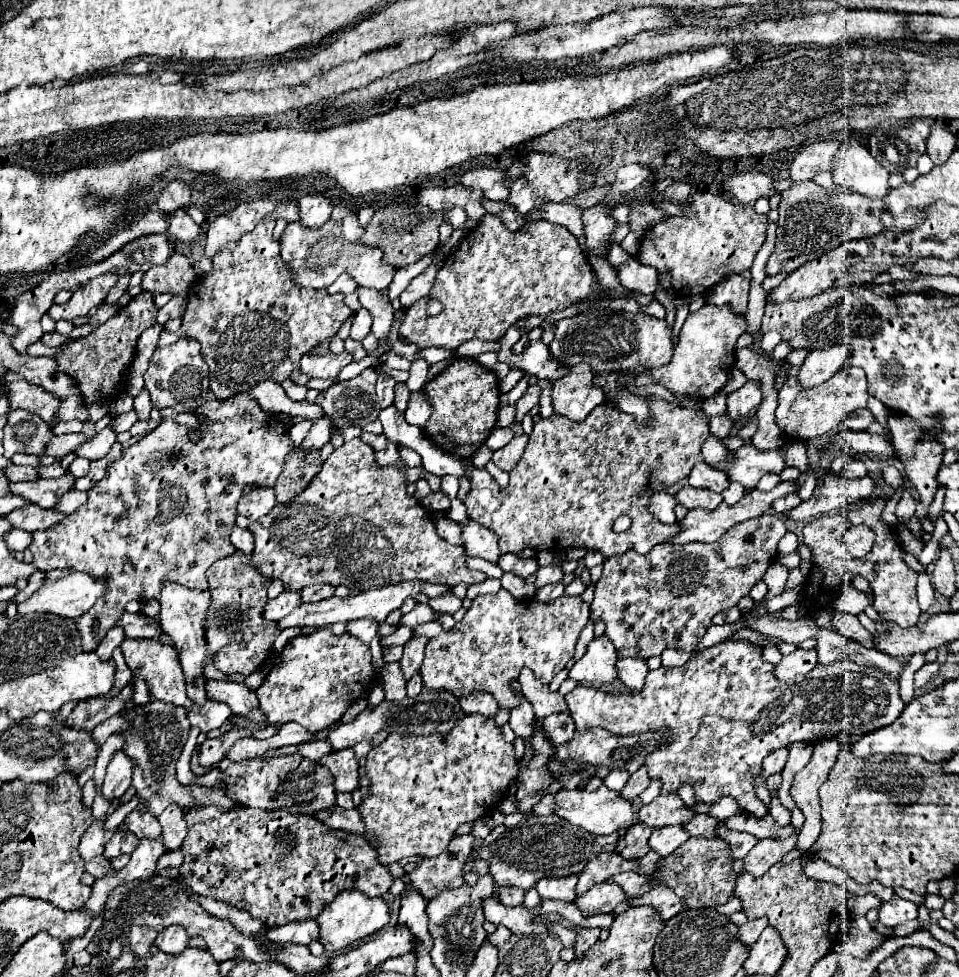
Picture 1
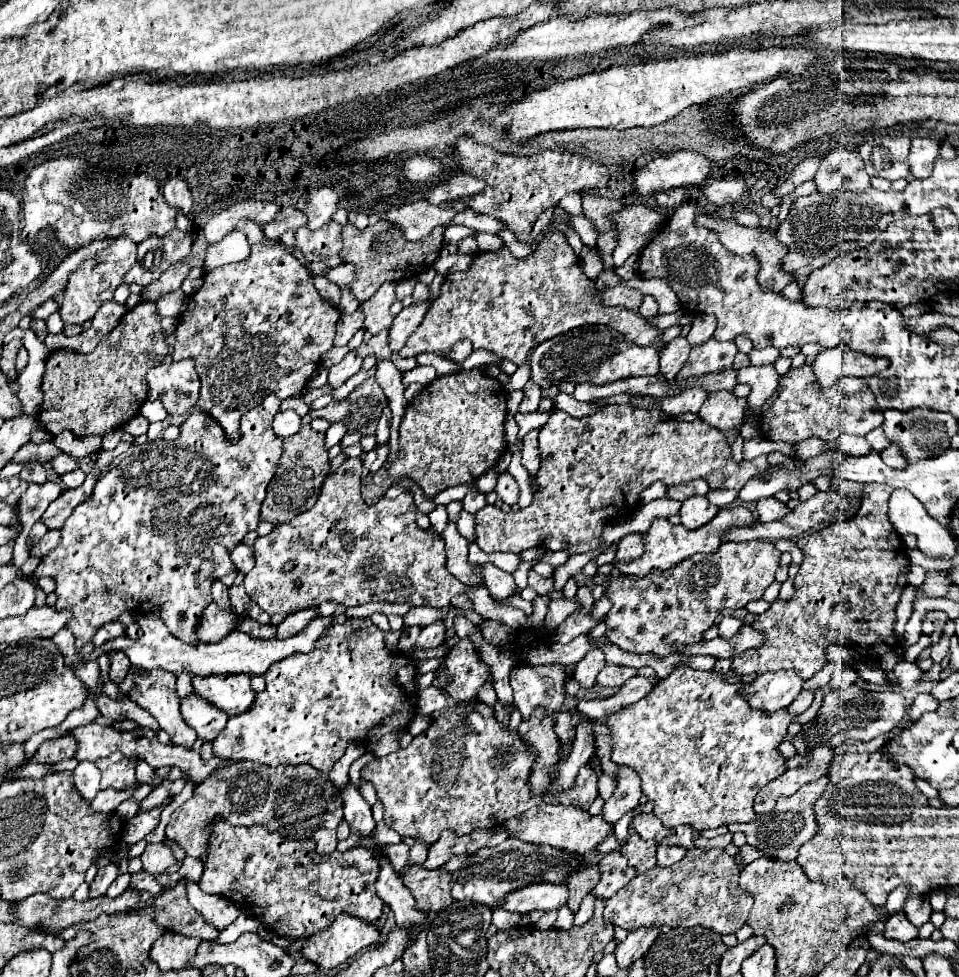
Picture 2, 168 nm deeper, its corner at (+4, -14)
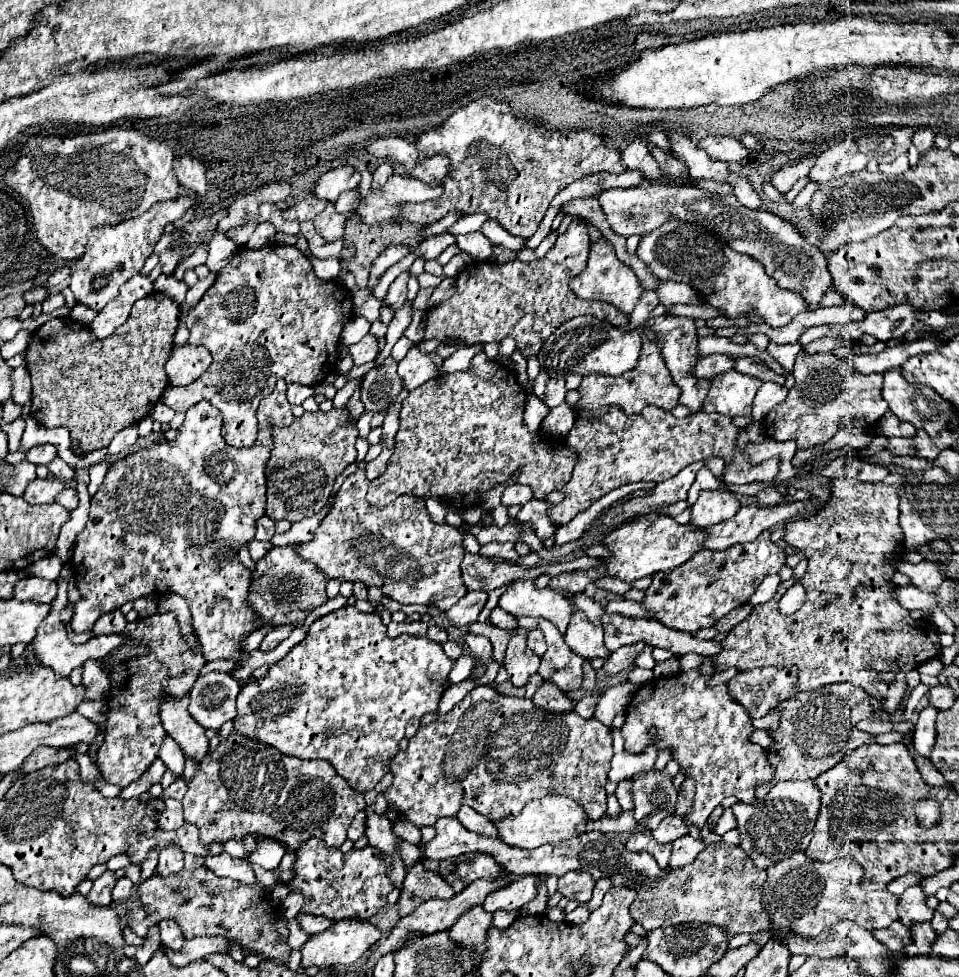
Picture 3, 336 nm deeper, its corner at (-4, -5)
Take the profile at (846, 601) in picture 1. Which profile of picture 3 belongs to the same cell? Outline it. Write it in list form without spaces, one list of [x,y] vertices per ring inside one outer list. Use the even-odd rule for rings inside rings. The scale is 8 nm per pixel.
[[[834,683],[834,685],[814,689],[810,693],[800,693],[794,699],[786,699],[786,703],[780,703],[776,711],[780,713],[780,723],[776,729],[768,729],[768,735],[772,737],[774,743],[770,749],[766,749],[766,755],[772,767],[788,767],[788,769],[776,769],[770,783],[758,785],[756,787],[758,799],[764,797],[770,791],[770,787],[774,787],[774,783],[796,781],[796,779],[800,781],[816,779],[820,773],[832,769],[842,757],[846,757],[854,749],[868,743],[880,743],[880,745],[904,743],[920,769],[930,767],[930,761],[918,755],[912,741],[906,739],[902,733],[890,731],[890,733],[870,735],[870,733],[858,731],[856,723],[870,719],[870,715],[874,713],[874,705],[870,703],[870,697],[866,695],[866,691],[862,691],[860,687],[852,683]]]

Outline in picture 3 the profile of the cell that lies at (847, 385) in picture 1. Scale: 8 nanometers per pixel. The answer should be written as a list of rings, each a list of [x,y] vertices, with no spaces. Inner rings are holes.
[[[800,351],[792,369],[794,387],[788,391],[788,397],[770,409],[764,419],[768,437],[774,441],[796,441],[798,449],[812,449],[816,445],[828,443],[844,427],[872,427],[888,411],[886,401],[882,401],[882,375],[862,375],[850,367],[850,357],[840,359],[834,353],[806,353]]]

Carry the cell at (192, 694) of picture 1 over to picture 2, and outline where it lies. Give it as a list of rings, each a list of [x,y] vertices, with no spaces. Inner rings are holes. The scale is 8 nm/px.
[[[182,672],[178,676],[178,686],[176,686],[176,694],[180,700],[184,700],[186,696],[192,696],[194,694],[194,688],[192,688],[192,676],[190,672]]]

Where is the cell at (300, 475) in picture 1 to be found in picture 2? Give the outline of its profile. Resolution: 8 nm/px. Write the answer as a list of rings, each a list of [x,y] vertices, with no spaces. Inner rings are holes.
[[[306,424],[294,436],[284,440],[284,452],[280,456],[274,478],[268,484],[268,494],[266,494],[266,500],[262,502],[260,518],[272,524],[280,524],[304,512],[304,508],[308,510],[310,506],[314,506],[326,472],[330,472],[330,460],[324,448],[324,432],[314,432]]]

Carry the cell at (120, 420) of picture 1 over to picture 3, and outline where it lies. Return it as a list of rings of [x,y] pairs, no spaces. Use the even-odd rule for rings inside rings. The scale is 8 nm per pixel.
[[[158,403],[154,409],[152,409],[152,413],[150,413],[150,417],[152,417],[152,421],[158,421],[158,423],[170,423],[172,421],[172,417],[174,417],[174,411],[170,409],[170,407],[166,407],[164,403]]]

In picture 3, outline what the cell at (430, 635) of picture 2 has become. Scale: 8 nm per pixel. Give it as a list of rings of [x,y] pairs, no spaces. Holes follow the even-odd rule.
[[[468,591],[468,595],[462,597],[450,611],[446,611],[446,615],[450,617],[450,621],[456,627],[470,625],[470,623],[478,621],[478,615],[484,609],[486,601],[488,601],[486,591]]]

